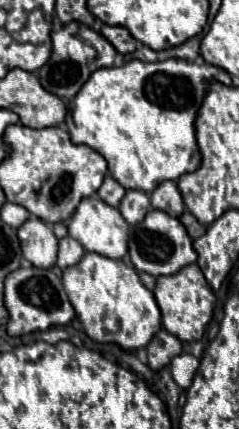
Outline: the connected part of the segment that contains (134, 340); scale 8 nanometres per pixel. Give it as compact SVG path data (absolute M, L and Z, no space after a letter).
M85 253L77 265L63 271L63 285L85 333L97 343L113 343L123 351L137 351L147 347L161 329L161 311L153 291L141 283L137 271L125 261Z

